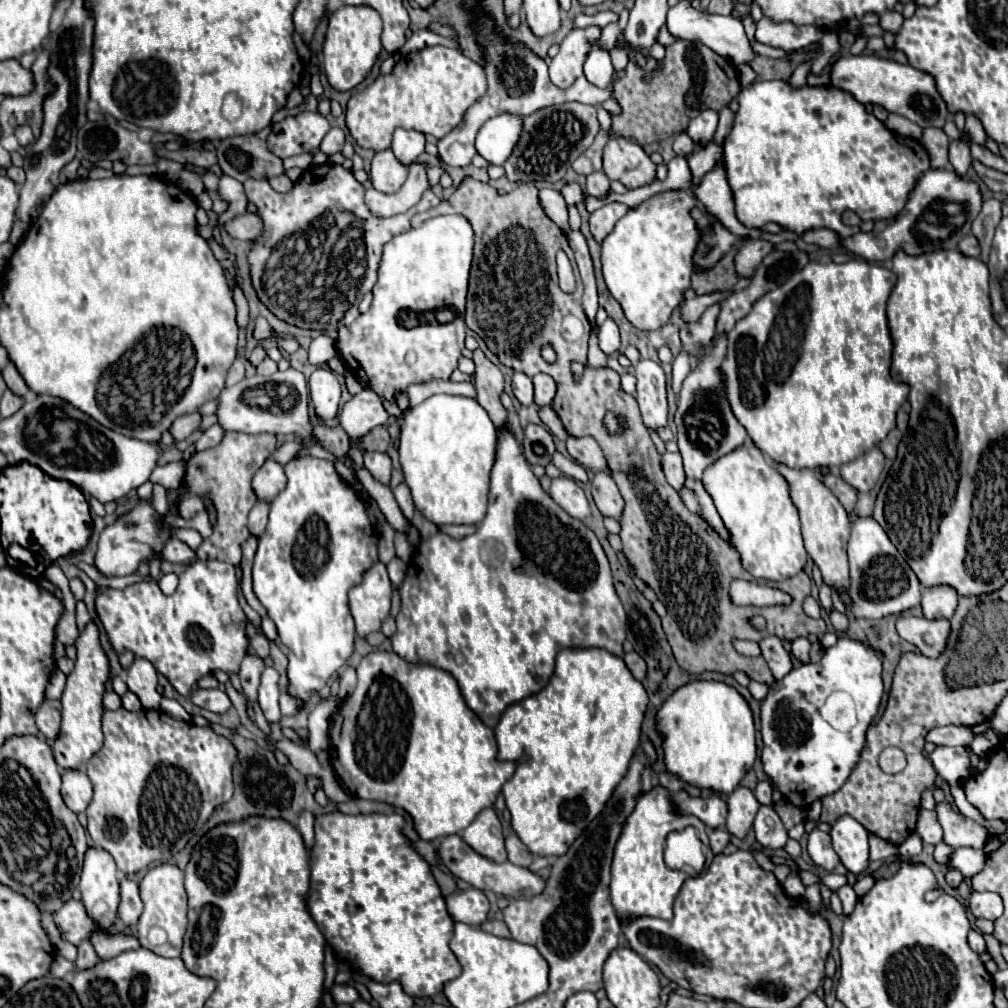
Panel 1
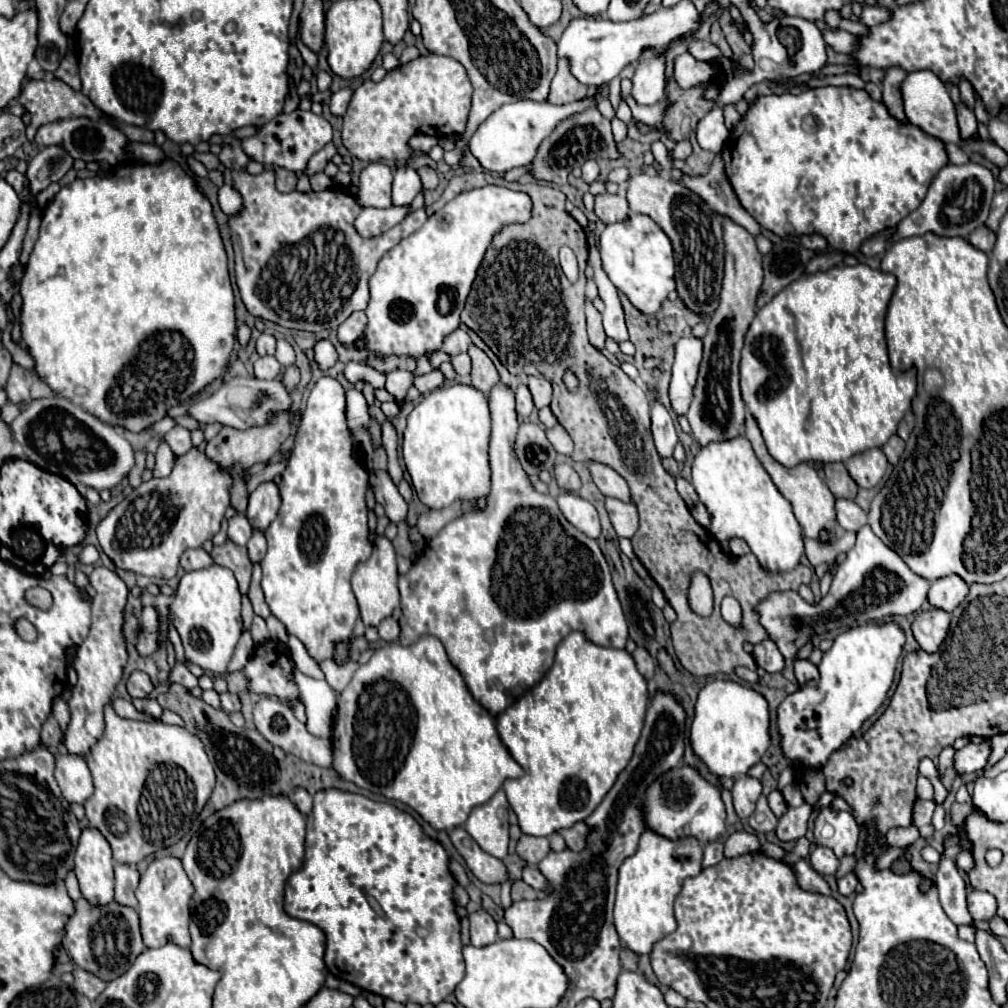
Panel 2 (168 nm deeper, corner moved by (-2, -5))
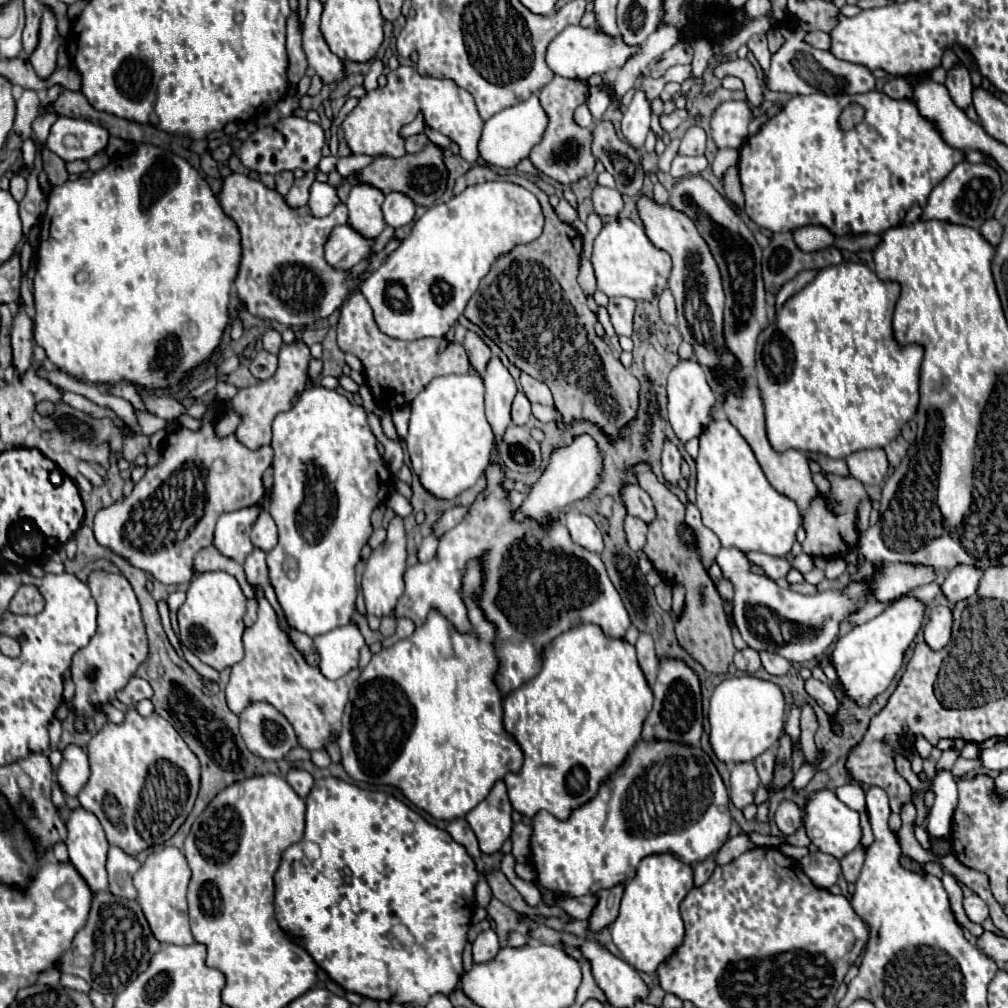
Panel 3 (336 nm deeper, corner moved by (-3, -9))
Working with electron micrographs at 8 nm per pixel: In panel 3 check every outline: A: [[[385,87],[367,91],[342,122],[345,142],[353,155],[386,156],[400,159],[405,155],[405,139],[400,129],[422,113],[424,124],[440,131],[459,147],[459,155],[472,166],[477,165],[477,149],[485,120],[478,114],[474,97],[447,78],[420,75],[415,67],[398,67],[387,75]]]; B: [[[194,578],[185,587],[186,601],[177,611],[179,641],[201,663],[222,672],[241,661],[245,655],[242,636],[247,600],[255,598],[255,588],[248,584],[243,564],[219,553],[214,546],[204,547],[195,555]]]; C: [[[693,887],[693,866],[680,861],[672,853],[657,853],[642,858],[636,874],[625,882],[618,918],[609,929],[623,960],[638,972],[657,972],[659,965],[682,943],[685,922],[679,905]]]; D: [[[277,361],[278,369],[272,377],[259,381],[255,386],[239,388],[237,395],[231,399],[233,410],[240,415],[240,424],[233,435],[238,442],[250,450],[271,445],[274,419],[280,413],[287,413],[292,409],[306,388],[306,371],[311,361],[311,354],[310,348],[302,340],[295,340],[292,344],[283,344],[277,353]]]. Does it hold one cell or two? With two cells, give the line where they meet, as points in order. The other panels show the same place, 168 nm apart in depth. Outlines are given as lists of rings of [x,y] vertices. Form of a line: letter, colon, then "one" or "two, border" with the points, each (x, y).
A: one
B: two, border (195, 574), (211, 570), (229, 572), (235, 578), (247, 599)
C: one
D: one

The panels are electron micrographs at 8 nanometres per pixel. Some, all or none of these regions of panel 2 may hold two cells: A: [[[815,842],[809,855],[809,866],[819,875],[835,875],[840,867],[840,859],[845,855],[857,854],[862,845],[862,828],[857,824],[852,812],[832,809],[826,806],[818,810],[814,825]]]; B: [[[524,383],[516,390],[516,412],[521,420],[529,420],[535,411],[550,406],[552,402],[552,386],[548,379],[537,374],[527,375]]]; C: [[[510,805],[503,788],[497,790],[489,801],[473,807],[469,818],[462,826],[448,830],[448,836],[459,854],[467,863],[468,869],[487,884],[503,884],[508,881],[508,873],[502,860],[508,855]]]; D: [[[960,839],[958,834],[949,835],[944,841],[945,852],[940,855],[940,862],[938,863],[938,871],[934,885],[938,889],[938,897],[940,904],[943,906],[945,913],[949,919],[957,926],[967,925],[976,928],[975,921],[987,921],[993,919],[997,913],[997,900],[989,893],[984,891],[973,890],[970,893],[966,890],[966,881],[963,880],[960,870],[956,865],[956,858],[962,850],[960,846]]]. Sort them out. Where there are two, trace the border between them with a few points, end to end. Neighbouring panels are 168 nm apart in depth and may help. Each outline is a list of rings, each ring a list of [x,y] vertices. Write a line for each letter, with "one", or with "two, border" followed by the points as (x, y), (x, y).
A: two, border (815, 845), (826, 846), (839, 859)
B: two, border (524, 383), (530, 392), (536, 410)
C: two, border (462, 826), (484, 850), (501, 860)
D: two, border (968, 893), (965, 896), (967, 912), (975, 920)

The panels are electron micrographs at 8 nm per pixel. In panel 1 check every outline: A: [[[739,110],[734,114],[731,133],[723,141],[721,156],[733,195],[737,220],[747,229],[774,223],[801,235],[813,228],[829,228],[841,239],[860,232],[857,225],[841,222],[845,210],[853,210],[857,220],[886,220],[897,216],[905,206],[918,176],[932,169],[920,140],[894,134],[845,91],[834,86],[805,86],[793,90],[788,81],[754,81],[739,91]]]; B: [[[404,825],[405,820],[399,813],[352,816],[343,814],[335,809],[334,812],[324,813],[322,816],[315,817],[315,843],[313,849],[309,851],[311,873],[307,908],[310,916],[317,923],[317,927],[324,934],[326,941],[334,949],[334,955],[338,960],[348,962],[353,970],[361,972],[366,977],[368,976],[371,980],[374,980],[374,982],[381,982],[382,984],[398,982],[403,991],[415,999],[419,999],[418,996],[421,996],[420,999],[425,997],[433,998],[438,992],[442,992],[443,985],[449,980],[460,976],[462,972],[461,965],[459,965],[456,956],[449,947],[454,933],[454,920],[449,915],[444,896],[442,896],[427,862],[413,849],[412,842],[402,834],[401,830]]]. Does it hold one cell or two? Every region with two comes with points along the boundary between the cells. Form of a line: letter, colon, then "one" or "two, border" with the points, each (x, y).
A: one
B: one

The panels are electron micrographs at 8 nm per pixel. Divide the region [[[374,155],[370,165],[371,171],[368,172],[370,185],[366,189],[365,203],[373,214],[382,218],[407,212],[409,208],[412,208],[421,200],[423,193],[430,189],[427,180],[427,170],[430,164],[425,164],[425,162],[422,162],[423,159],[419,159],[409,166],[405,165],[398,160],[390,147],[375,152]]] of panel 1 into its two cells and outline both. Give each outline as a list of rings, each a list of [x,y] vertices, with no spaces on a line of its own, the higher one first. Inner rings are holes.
[[[390,147],[375,152],[374,155],[370,165],[371,171],[368,172],[369,184],[379,192],[397,192],[408,176],[409,166],[400,162]]]
[[[419,159],[409,165],[408,176],[397,192],[386,194],[379,192],[371,185],[367,186],[365,203],[373,214],[382,218],[396,216],[396,214],[407,212],[421,200],[423,193],[430,189],[427,180],[427,170],[430,164],[425,164],[422,160]]]

